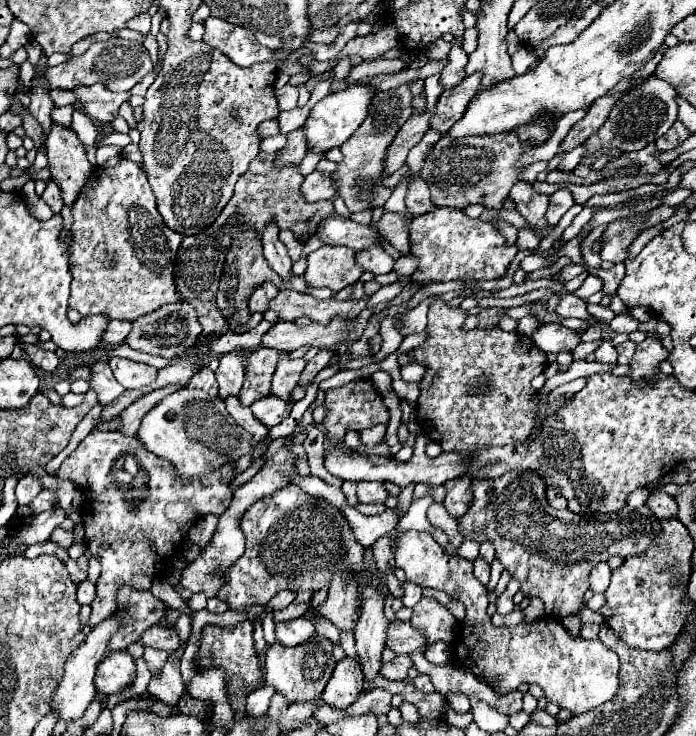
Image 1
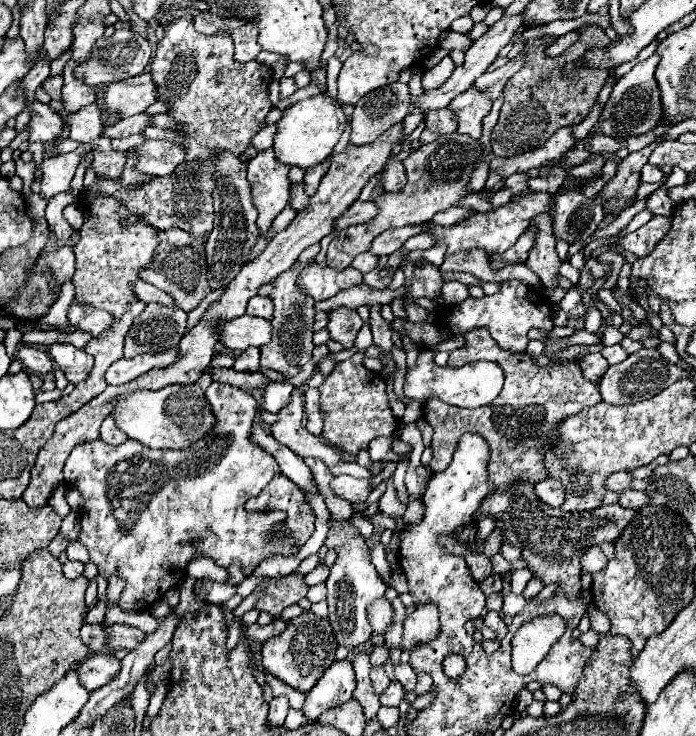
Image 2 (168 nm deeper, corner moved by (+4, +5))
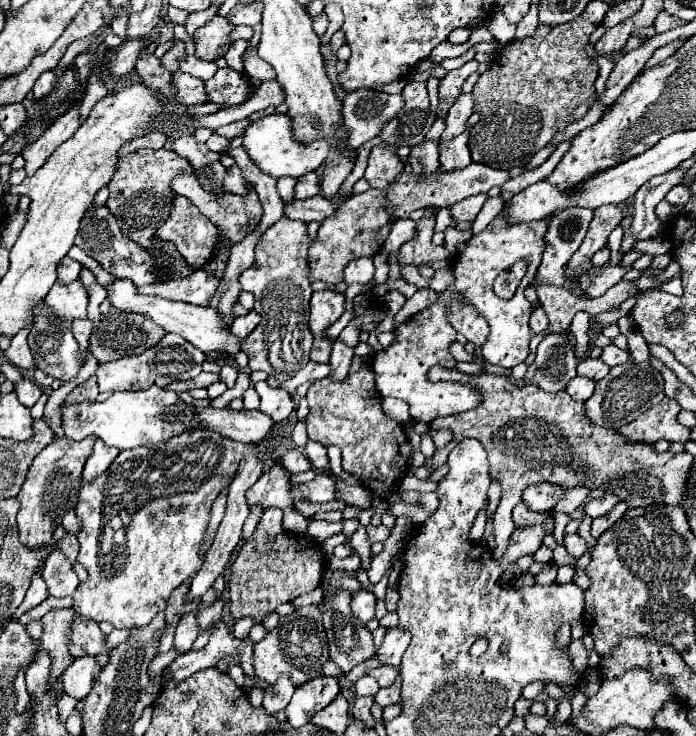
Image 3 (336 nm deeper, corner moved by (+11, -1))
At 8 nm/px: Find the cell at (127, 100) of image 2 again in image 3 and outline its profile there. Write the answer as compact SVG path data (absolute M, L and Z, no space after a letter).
M176 73L172 79L174 85L174 97L182 105L198 105L204 103L206 93L204 93L204 81L196 79L188 73Z

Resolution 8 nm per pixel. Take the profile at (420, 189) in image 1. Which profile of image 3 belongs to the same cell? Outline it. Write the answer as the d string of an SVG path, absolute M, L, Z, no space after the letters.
M376 145L372 147L372 153L368 157L368 167L364 177L368 179L370 187L384 189L388 187L388 183L392 183L392 179L396 179L396 175L400 175L402 169L404 165L394 153L386 149L386 145Z

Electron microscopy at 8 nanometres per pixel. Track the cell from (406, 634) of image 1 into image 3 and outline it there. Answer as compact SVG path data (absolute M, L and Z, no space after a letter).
M358 591L352 597L352 613L366 625L370 619L374 619L374 605L376 605L376 597L370 591Z

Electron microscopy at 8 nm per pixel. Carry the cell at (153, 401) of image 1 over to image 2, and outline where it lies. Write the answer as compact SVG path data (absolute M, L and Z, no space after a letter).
M107 417L107 419L103 421L99 439L103 439L103 441L109 443L109 445L121 445L121 443L127 441L127 437L125 437L119 429L115 429L115 421L111 421L111 417Z

